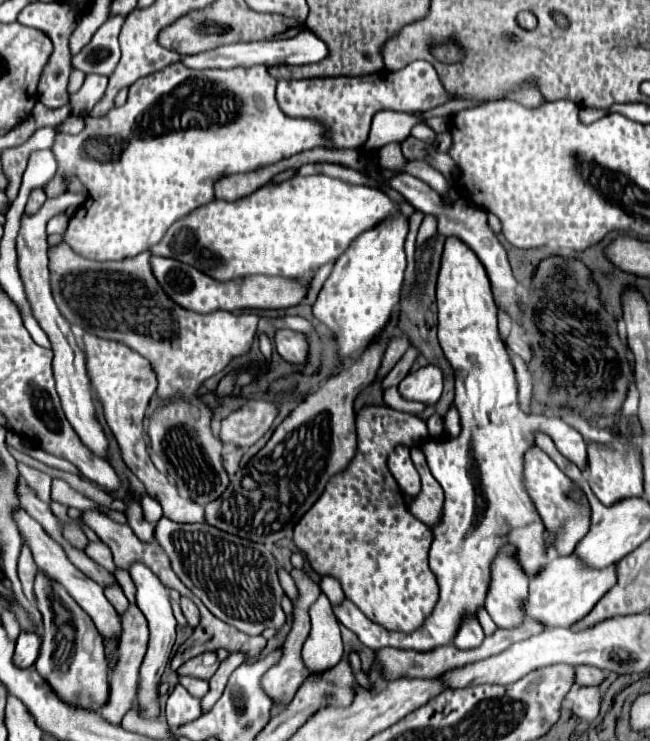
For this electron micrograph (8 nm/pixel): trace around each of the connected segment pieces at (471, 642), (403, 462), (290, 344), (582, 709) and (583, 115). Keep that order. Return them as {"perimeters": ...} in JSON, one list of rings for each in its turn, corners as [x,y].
{"perimeters":[[[[467,616],[461,622],[453,644],[455,646],[461,646],[461,650],[469,650],[473,646],[479,646],[483,642],[483,638],[485,638],[485,634],[483,634],[481,624],[477,622],[477,616]]],[[[397,446],[389,460],[387,460],[387,466],[391,470],[391,474],[395,476],[399,488],[409,495],[417,496],[421,492],[421,480],[419,480],[419,474],[417,470],[413,468],[413,462],[409,458],[409,448],[407,446]]],[[[277,330],[275,332],[275,348],[277,352],[291,364],[303,364],[307,358],[307,342],[301,332],[293,330]]],[[[573,686],[565,700],[571,704],[571,712],[583,720],[595,720],[599,714],[599,702],[601,702],[601,692],[599,688],[583,688],[583,686]]],[[[581,108],[579,118],[581,118],[581,122],[589,124],[589,122],[595,122],[595,120],[607,116],[607,114],[609,114],[609,108],[601,108],[601,110],[599,108]]]]}

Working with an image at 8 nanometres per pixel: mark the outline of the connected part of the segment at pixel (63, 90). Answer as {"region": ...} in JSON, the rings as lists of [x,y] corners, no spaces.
{"region":[[[51,56],[39,82],[39,102],[47,108],[59,108],[69,100],[67,78],[71,74],[71,56]]]}

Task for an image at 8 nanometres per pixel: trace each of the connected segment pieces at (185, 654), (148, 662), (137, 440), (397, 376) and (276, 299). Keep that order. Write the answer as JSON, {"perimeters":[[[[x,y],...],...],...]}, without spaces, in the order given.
{"perimeters":[[[[201,602],[201,622],[193,630],[193,634],[187,638],[185,644],[179,646],[177,654],[171,660],[171,668],[179,670],[187,660],[203,654],[203,652],[215,652],[217,648],[225,648],[229,652],[245,652],[247,656],[259,656],[259,652],[265,648],[265,638],[263,636],[247,636],[241,634],[237,628],[221,622],[215,618]]],[[[133,562],[129,566],[129,574],[135,582],[137,588],[137,606],[141,608],[141,612],[145,614],[147,622],[149,622],[149,650],[145,656],[145,662],[141,664],[141,672],[139,672],[139,694],[137,694],[137,702],[141,702],[141,706],[145,708],[145,718],[157,718],[159,716],[159,694],[157,694],[157,684],[161,680],[161,674],[169,662],[171,656],[171,648],[175,644],[175,628],[177,628],[177,620],[173,616],[173,608],[171,608],[171,596],[169,596],[169,588],[143,564],[143,562]]],[[[85,334],[85,350],[87,350],[87,370],[89,378],[93,382],[93,390],[99,394],[99,400],[105,408],[105,418],[109,428],[113,430],[125,464],[131,468],[131,472],[145,484],[145,490],[153,494],[161,502],[163,514],[171,518],[173,522],[205,522],[205,510],[203,506],[197,506],[195,502],[187,502],[185,498],[179,496],[177,488],[167,480],[165,474],[161,474],[149,454],[147,454],[147,444],[143,440],[143,416],[145,408],[151,400],[151,396],[157,390],[157,380],[155,374],[145,358],[131,350],[129,346],[115,342],[115,340],[105,340],[95,334]]],[[[409,348],[409,350],[403,354],[403,358],[395,364],[395,368],[383,378],[381,390],[387,390],[387,388],[391,388],[391,386],[397,386],[397,384],[409,374],[409,368],[411,368],[411,364],[413,364],[415,358],[417,358],[417,352]]],[[[153,256],[151,258],[153,274],[157,280],[161,280],[163,290],[175,298],[179,306],[185,306],[189,310],[197,312],[213,312],[213,310],[243,310],[243,308],[259,308],[259,310],[277,310],[277,308],[289,308],[305,300],[307,288],[299,282],[285,282],[283,278],[265,278],[265,276],[253,276],[253,278],[239,278],[233,282],[217,282],[209,278],[207,274],[201,274],[197,268],[177,262],[173,258]]]]}

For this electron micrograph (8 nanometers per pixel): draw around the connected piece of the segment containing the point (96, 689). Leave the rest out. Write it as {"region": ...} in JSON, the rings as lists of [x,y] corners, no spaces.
{"region":[[[37,572],[35,576],[35,598],[39,612],[43,614],[43,644],[41,644],[41,658],[35,662],[37,670],[57,686],[57,694],[67,702],[77,702],[77,706],[93,708],[93,700],[103,706],[109,694],[107,682],[107,658],[103,638],[97,634],[93,620],[77,606],[77,602],[69,596],[69,592],[49,578],[45,572]]]}

